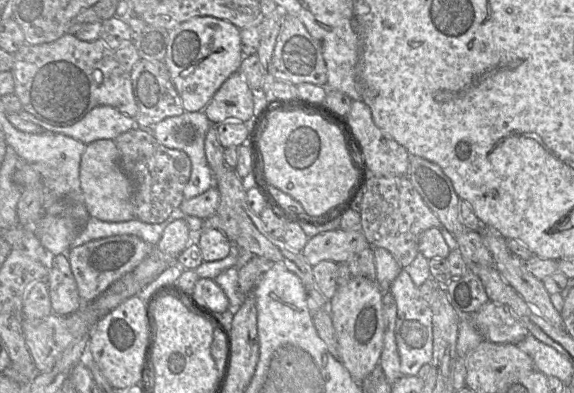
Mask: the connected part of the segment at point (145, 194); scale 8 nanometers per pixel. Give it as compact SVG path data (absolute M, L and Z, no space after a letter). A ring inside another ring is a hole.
M135 128L119 135L114 140L119 151L119 165L133 187L133 206L135 218L149 224L165 221L173 210L179 208L184 200L183 191L191 175L191 160L182 150L170 149L159 143L154 136Z

